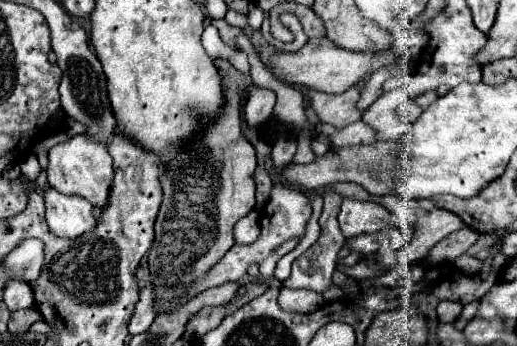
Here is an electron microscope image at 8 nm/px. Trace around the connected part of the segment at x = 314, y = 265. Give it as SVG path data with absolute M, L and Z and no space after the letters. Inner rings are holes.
M327 191L325 197L323 197L325 205L323 205L323 213L319 217L319 225L321 225L321 235L319 239L301 255L293 261L293 269L291 269L291 275L281 281L281 287L285 289L309 289L309 291L315 291L315 293L323 293L331 283L333 283L333 271L335 271L335 265L337 265L337 255L345 243L345 237L337 225L337 209L339 209L339 203L341 203L341 195L333 193L333 191Z

